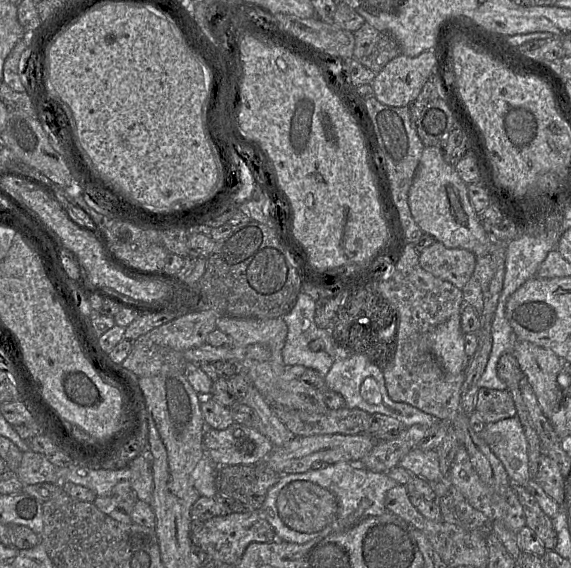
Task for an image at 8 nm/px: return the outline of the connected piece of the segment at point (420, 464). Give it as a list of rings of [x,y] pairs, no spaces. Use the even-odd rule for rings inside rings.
[[[413,448],[400,461],[399,466],[413,475],[420,476],[430,482],[447,479],[440,470],[437,450],[421,450]]]

